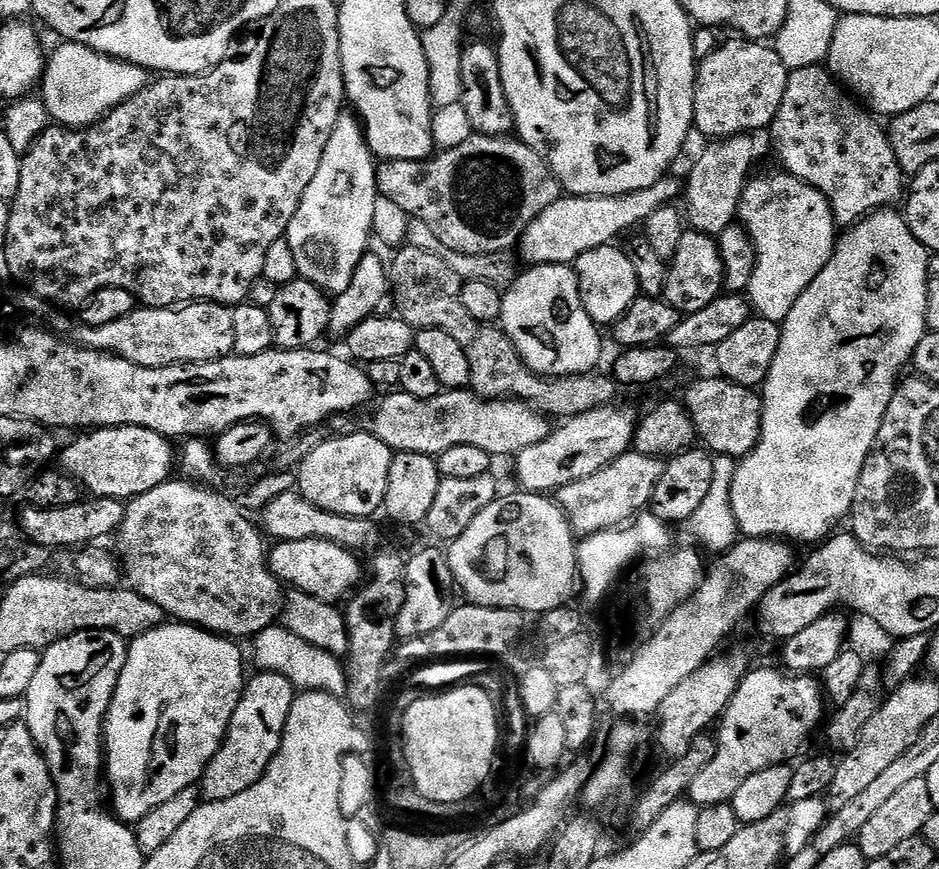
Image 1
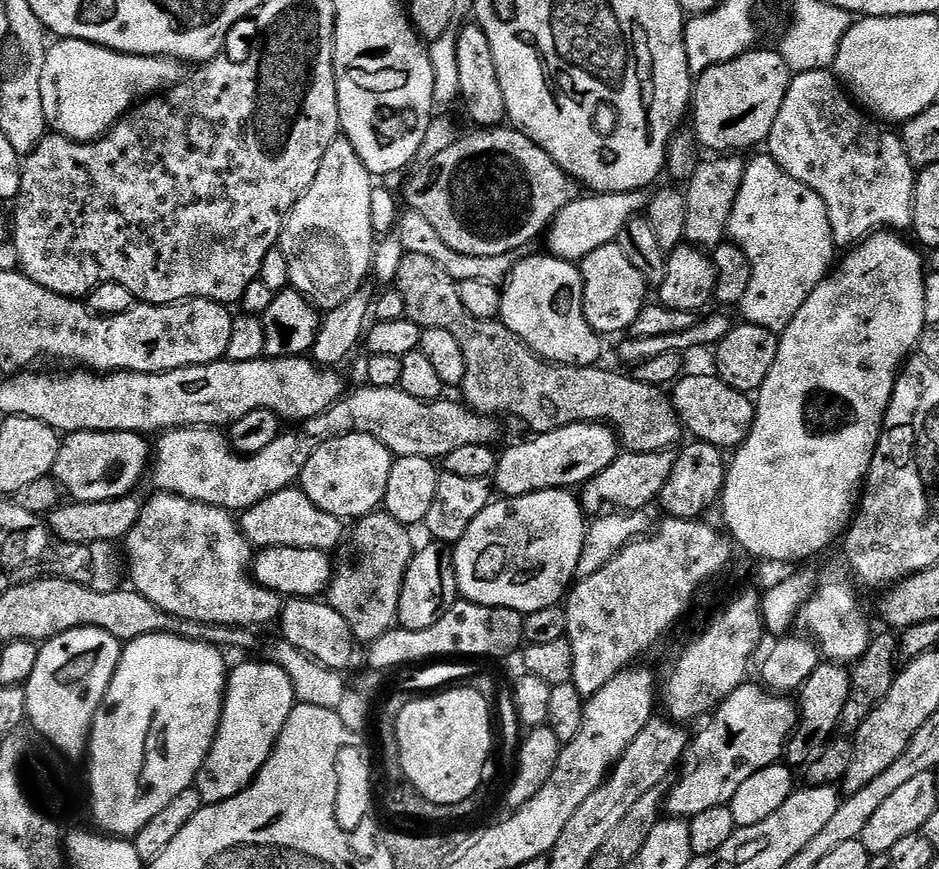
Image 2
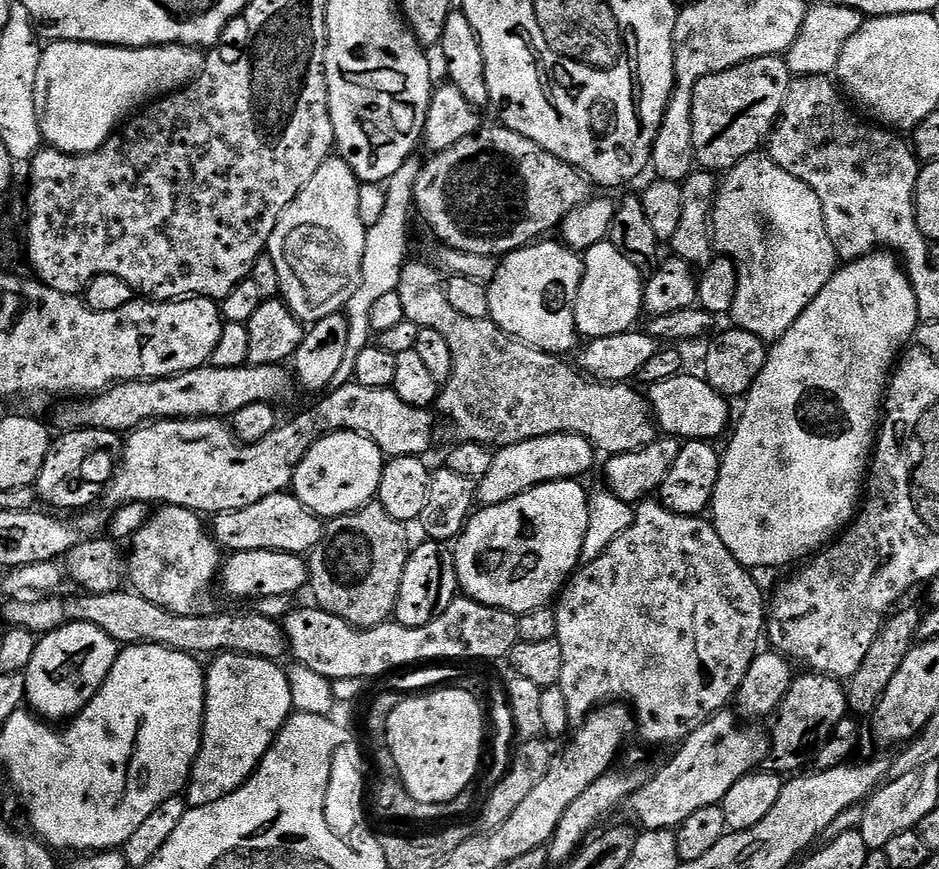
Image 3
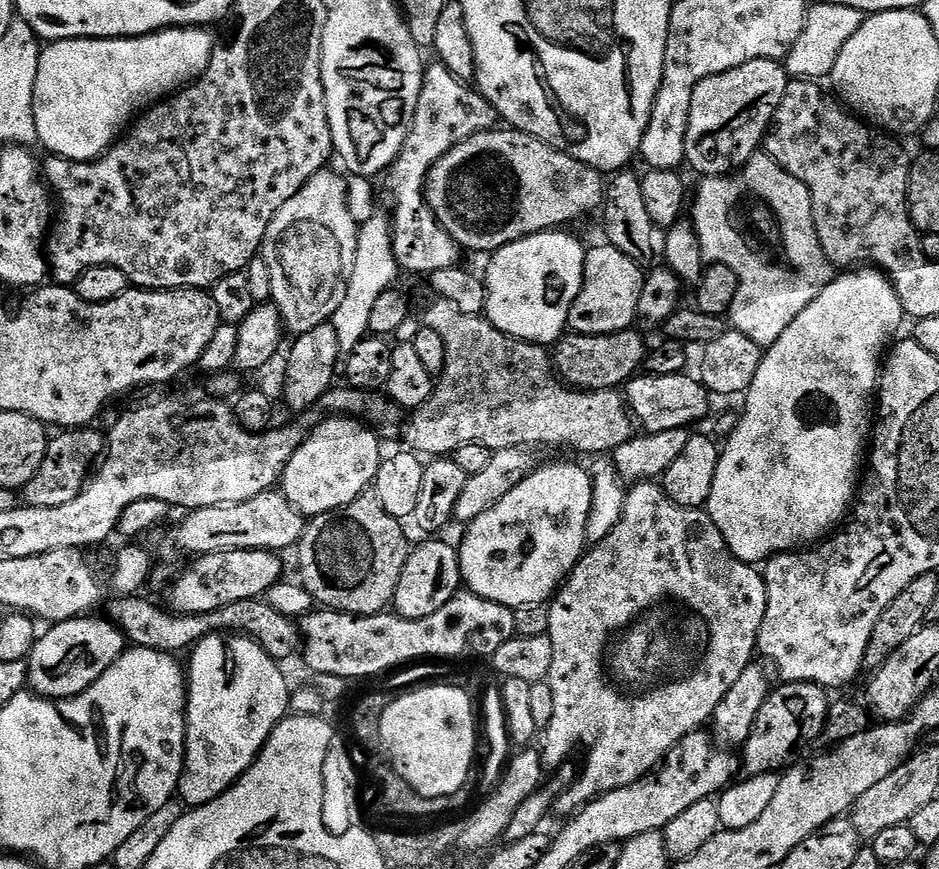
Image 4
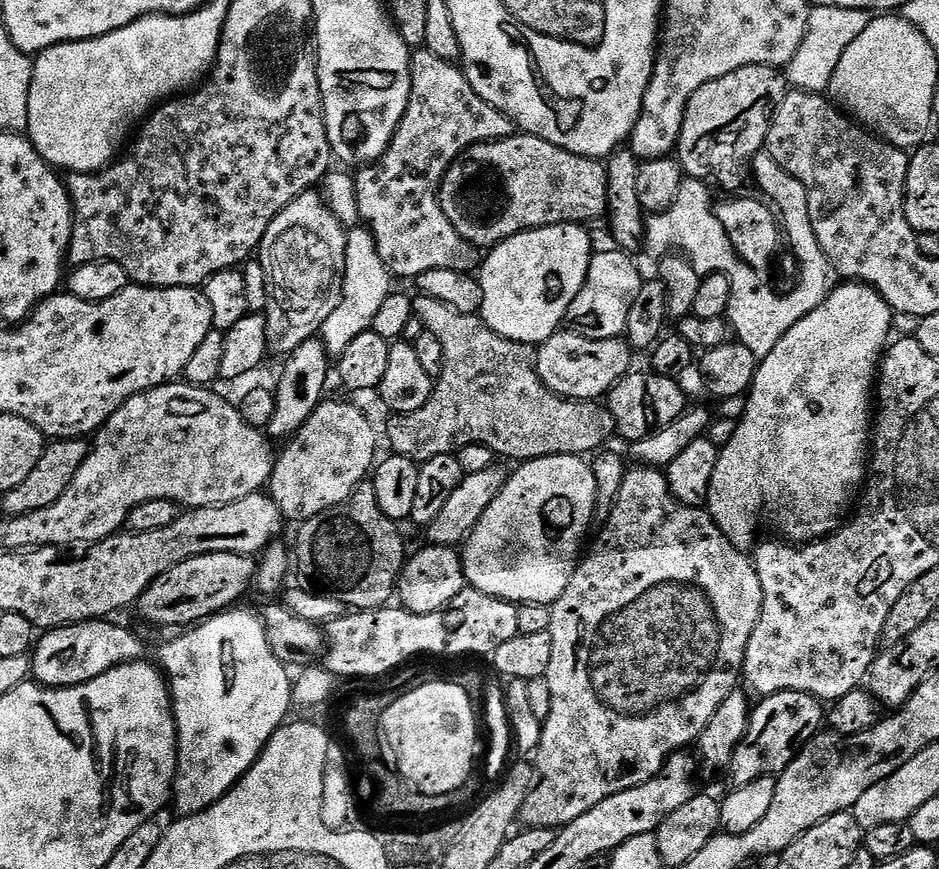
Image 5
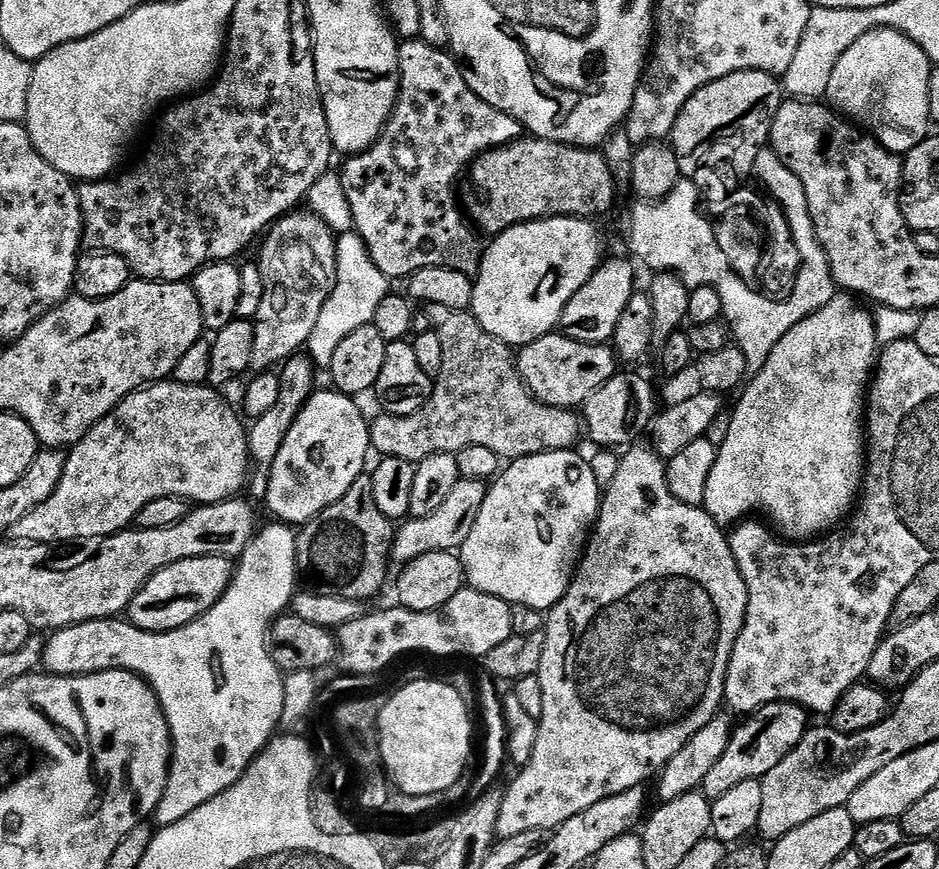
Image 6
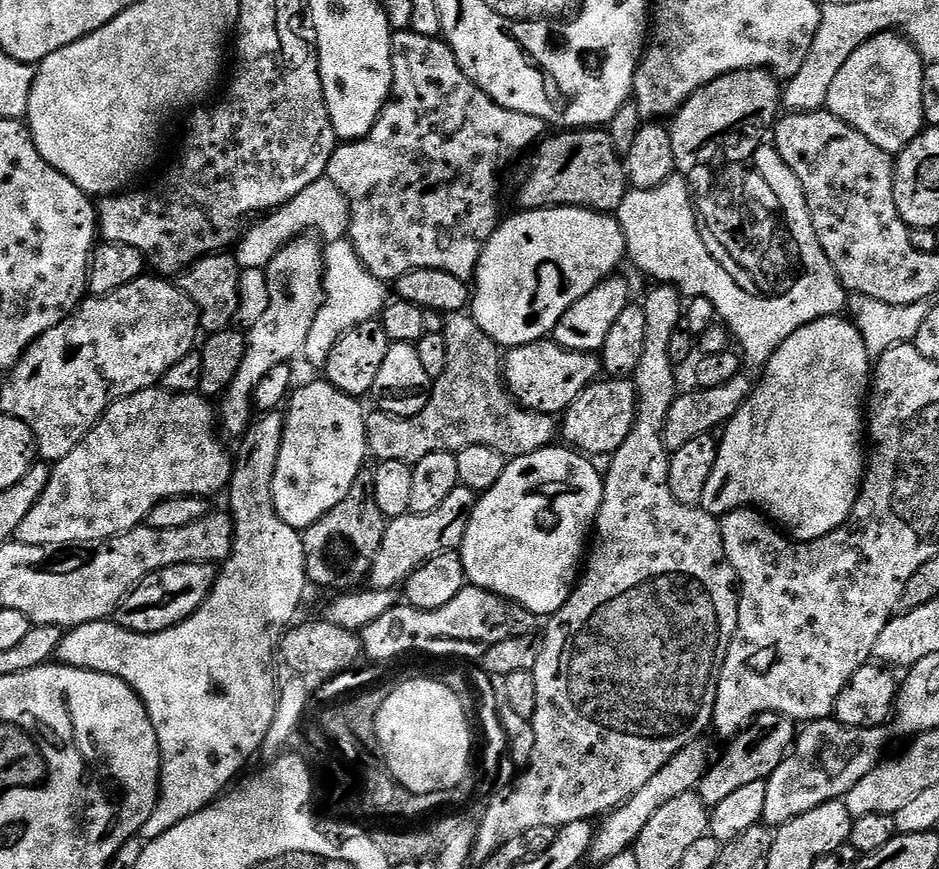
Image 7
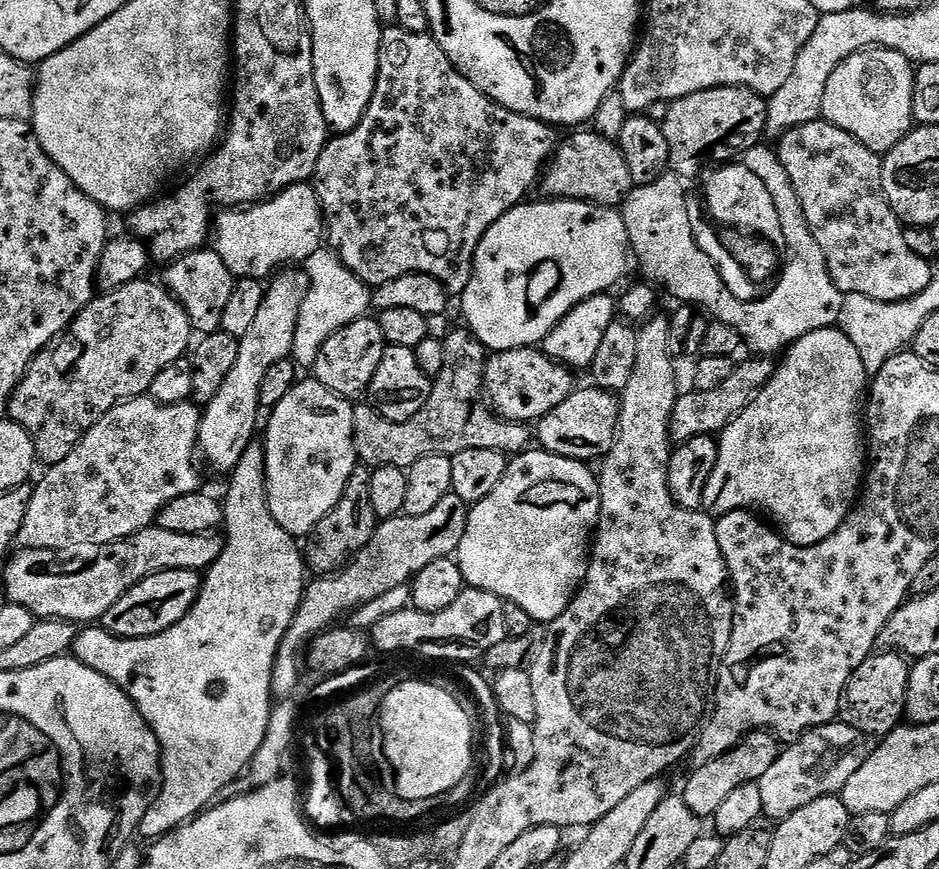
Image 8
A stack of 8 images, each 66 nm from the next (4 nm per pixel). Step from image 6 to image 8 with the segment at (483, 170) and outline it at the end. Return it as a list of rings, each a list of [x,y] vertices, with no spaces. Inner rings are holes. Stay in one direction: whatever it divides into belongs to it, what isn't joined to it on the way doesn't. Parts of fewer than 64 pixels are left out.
[[[576,130],[573,136],[559,141],[558,147],[551,160],[546,165],[542,176],[543,195],[548,198],[562,200],[586,200],[590,204],[600,204],[603,208],[619,209],[628,195],[632,193],[633,183],[629,166],[623,156],[623,150],[615,140],[607,140],[595,130]]]

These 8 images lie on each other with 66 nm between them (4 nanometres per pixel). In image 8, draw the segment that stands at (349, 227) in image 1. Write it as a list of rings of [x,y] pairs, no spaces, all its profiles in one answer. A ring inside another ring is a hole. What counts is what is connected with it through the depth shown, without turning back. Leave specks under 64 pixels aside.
[[[290,270],[271,277],[272,285],[267,285],[255,321],[251,323],[250,330],[239,339],[238,362],[234,362],[234,370],[230,370],[226,382],[222,382],[222,390],[218,390],[218,394],[214,394],[214,398],[202,408],[199,447],[203,455],[205,452],[212,459],[213,466],[224,474],[231,473],[232,468],[238,466],[246,446],[254,443],[255,436],[252,435],[256,432],[256,419],[262,413],[259,390],[262,389],[262,380],[267,370],[276,362],[287,360],[293,355],[294,334],[306,288],[299,271],[286,271]]]

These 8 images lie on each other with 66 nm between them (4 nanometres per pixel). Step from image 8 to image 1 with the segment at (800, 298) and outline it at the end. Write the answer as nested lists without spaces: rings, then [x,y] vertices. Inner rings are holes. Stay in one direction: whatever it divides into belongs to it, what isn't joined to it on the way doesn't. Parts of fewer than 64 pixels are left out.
[[[753,175],[744,188],[738,213],[739,223],[744,225],[748,237],[756,247],[756,269],[748,283],[746,300],[751,311],[759,319],[775,324],[780,324],[786,319],[794,302],[798,302],[798,298],[808,289],[810,282],[814,282],[814,278],[818,278],[818,274],[828,264],[838,232],[836,219],[832,217],[832,205],[819,190],[802,183],[796,176],[779,175]]]

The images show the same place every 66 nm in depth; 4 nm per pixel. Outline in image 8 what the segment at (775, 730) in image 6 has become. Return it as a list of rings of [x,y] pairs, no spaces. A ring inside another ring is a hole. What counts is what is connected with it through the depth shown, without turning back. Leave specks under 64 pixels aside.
[[[767,730],[749,732],[735,748],[731,748],[726,754],[706,762],[706,766],[691,771],[690,778],[682,790],[682,797],[696,815],[701,818],[712,818],[728,794],[745,786],[747,783],[759,782],[762,774],[774,766],[774,762],[780,757],[782,744],[779,744],[777,733]]]

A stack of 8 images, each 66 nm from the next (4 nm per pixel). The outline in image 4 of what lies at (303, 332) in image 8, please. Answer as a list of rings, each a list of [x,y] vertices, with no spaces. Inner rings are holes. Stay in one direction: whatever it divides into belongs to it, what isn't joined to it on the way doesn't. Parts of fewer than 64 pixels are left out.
[[[376,214],[360,228],[358,258],[354,262],[354,274],[350,278],[348,293],[330,321],[338,334],[341,353],[352,352],[354,346],[358,346],[358,342],[369,335],[370,310],[374,310],[374,302],[382,298],[384,291],[397,283],[396,272],[398,273],[398,265],[392,245],[392,225],[387,215]]]

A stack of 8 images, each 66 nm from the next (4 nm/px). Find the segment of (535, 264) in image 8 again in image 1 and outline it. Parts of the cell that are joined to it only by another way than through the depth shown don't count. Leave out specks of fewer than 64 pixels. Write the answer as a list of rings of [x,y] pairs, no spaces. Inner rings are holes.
[[[538,264],[528,266],[519,273],[512,288],[503,293],[502,310],[498,313],[499,323],[504,333],[512,339],[528,369],[540,376],[555,378],[557,376],[587,376],[595,373],[600,364],[601,329],[586,314],[582,306],[580,283],[575,271],[566,264]]]

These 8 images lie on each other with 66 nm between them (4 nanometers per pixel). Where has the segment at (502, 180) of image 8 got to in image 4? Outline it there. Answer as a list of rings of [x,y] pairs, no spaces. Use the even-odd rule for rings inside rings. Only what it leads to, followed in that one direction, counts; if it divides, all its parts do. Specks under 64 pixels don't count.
[[[433,62],[427,65],[424,74],[424,86],[422,94],[418,100],[418,110],[416,111],[412,129],[408,132],[408,138],[404,143],[398,158],[388,169],[386,179],[388,179],[388,192],[392,195],[392,212],[390,211],[390,223],[392,225],[392,245],[396,255],[397,265],[408,272],[417,272],[418,275],[427,277],[438,270],[457,267],[461,263],[460,255],[462,249],[460,245],[450,238],[450,234],[438,222],[434,210],[428,204],[428,175],[432,173],[432,168],[444,157],[454,146],[466,142],[479,132],[491,132],[497,127],[498,117],[494,106],[489,100],[480,95],[475,87],[469,86],[465,81],[459,80],[446,65]]]

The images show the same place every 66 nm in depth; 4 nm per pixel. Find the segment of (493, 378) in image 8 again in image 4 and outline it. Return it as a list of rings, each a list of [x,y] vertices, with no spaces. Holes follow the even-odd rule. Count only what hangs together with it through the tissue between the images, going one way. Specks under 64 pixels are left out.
[[[636,330],[597,336],[565,335],[554,348],[556,375],[569,388],[578,388],[582,392],[619,389],[627,385],[644,367],[644,357],[648,355],[650,348],[649,345],[644,345],[643,339],[645,340],[645,337]]]

